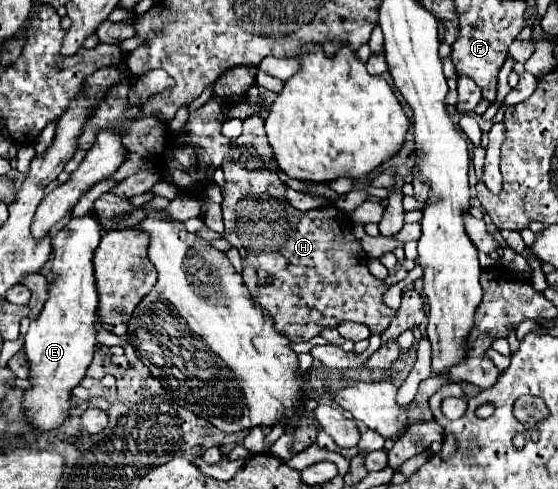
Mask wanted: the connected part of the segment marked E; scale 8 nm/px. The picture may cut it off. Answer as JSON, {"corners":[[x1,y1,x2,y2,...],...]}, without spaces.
{"corners":[[85,214,85,216,71,216,69,222,67,222,59,232,55,232,55,234,51,236,51,246,53,246,53,268,51,268,51,276,53,276,53,280,49,282,49,296,47,296,47,302,45,302,41,314,39,314,35,320,31,320,29,330,27,330,27,334,25,334,25,354,27,354,27,360,29,360,29,364,31,364,31,386,29,386,29,390,25,392,25,408,27,408,27,414,29,414,29,418,31,418,31,424,33,424,39,432,53,430,53,428,57,428,57,426,67,418,67,414,69,414,69,396,71,396,71,390,81,382,81,378,85,376,85,370,87,370,87,366,91,364,93,354,95,354,95,330,93,330,93,324,97,322,97,316,95,316,95,314,97,314,97,290,95,290,95,278,93,278,93,262,91,262,91,258,93,258,93,252,95,252,99,240,101,240,101,226,99,226,97,218,91,216,91,214]]}

